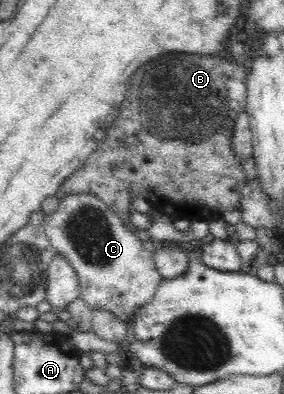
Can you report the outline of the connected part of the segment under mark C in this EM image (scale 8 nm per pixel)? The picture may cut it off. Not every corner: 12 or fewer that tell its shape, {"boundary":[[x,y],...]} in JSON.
{"boundary":[[96,195],[45,215],[79,297],[130,323],[165,279]]}

